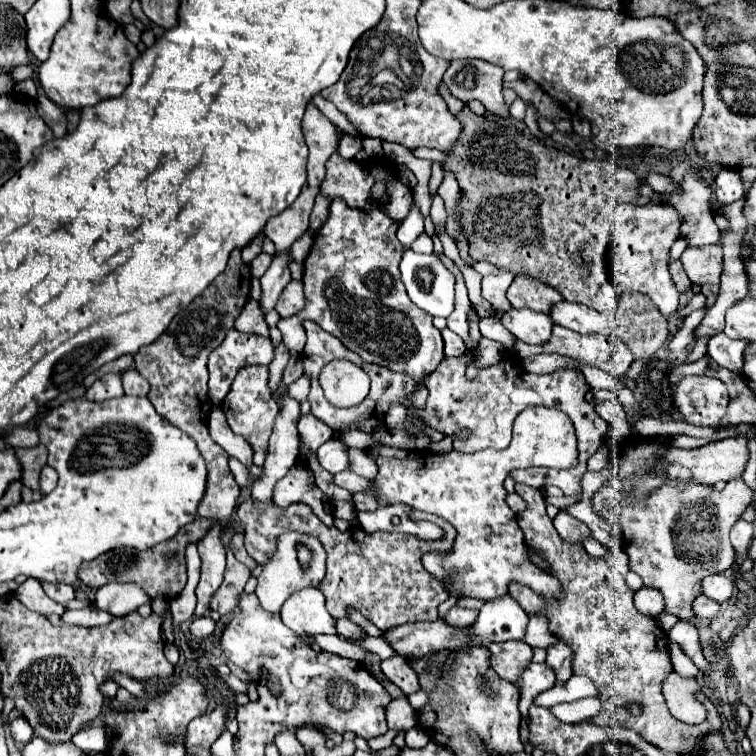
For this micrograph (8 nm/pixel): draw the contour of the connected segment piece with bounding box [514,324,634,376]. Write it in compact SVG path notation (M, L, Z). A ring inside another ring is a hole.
M554 326L552 330L552 338L548 340L548 344L544 346L528 346L520 340L516 340L514 344L514 350L518 352L520 358L528 358L532 354L542 354L542 352L554 352L554 354L562 354L562 356L568 356L568 358L574 358L582 364L588 364L588 366L594 366L594 368L600 368L612 376L624 376L632 364L632 352L628 350L628 346L624 346L624 342L620 342L620 338L616 336L602 336L602 334L576 334L576 332L568 332L568 328L562 328L562 326Z

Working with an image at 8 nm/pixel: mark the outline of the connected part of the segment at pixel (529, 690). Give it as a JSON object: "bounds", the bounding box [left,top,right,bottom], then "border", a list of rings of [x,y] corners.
{"bounds":[516,664,556,745],"border":[[[530,664],[524,674],[520,674],[516,686],[518,686],[518,692],[520,692],[520,713],[522,716],[522,722],[520,725],[520,740],[525,745],[529,732],[526,726],[526,716],[528,716],[528,708],[532,706],[534,698],[552,688],[554,686],[554,680],[556,680],[556,674],[546,666],[546,664]]]}

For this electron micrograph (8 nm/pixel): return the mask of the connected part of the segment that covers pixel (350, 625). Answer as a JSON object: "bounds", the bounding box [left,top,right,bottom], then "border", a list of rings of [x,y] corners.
{"bounds":[336,620,360,638],"border":[[[336,620],[336,628],[338,628],[340,636],[360,638],[360,628],[354,622],[350,622],[350,620]]]}

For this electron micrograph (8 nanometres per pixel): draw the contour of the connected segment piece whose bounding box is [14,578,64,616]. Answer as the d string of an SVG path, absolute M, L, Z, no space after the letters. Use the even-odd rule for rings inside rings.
M28 578L24 584L18 586L18 590L14 592L16 598L20 598L20 602L28 608L28 610L34 610L38 614L44 614L44 616L50 616L50 614L62 614L64 612L64 606L60 606L58 602L50 600L44 590L42 590L42 584L38 580L32 580Z

